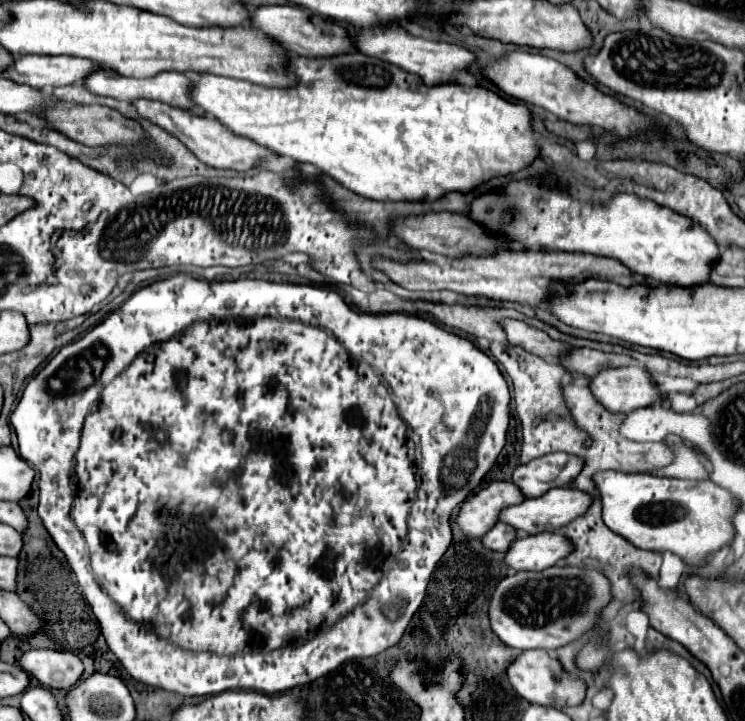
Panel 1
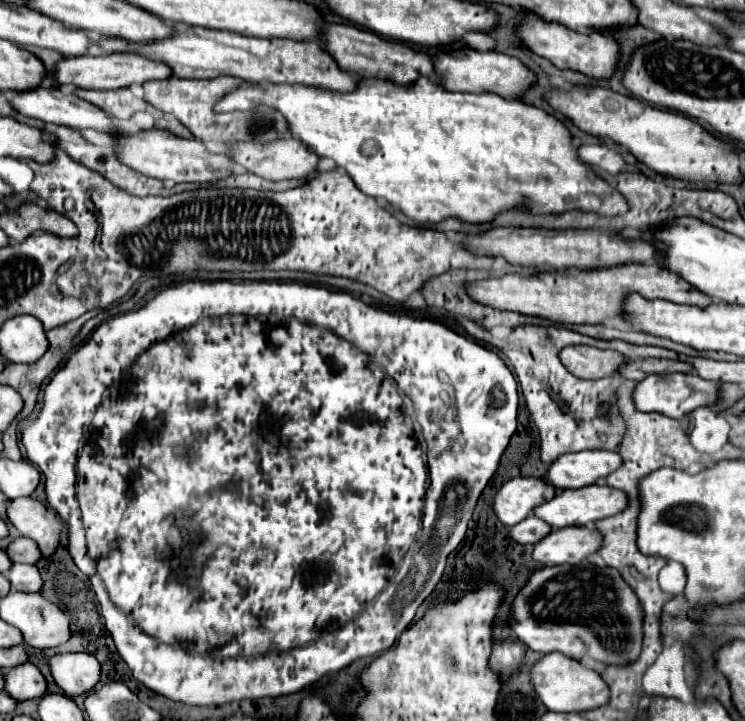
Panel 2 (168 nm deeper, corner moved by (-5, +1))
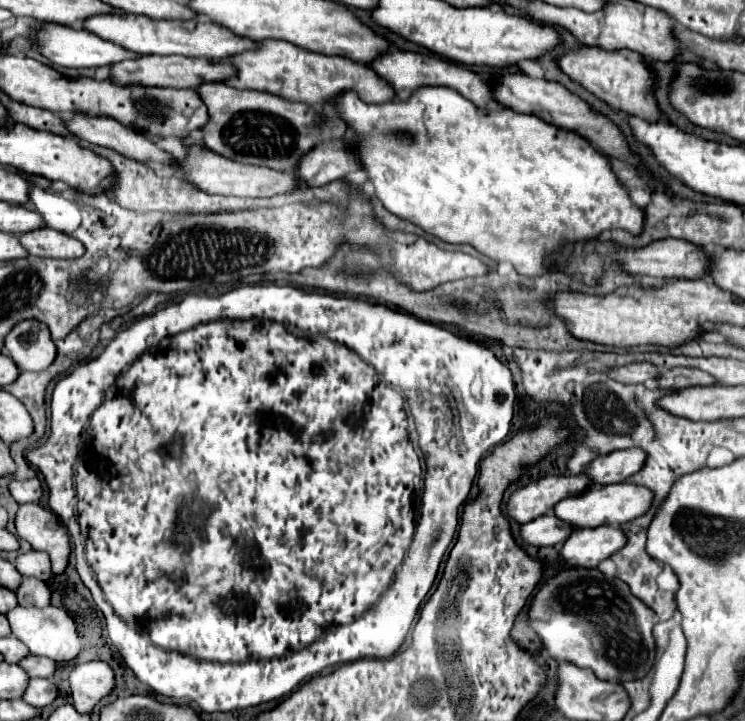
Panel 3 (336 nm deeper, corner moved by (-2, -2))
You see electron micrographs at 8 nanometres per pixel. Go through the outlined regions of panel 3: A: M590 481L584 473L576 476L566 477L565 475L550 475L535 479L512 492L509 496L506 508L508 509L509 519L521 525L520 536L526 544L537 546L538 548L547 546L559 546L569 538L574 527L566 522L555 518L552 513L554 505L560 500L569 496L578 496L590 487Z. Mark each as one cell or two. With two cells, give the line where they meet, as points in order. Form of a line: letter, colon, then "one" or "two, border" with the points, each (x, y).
A: two, border (551, 513), (544, 513), (520, 524)

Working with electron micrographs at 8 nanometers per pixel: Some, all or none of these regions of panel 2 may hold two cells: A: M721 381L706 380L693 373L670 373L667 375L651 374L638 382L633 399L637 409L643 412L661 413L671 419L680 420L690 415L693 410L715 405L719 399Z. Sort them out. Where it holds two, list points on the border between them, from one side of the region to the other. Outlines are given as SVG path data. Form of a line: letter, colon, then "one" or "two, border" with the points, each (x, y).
A: one

